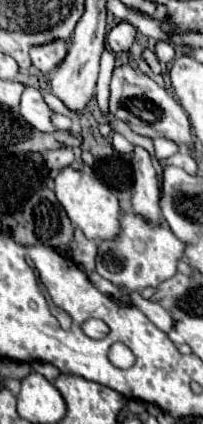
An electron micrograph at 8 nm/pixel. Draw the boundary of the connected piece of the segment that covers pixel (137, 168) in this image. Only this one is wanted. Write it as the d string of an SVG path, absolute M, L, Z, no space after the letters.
M144 148L134 152L134 196L132 196L134 214L140 214L148 226L162 226L160 210L160 184L150 160L150 154Z

